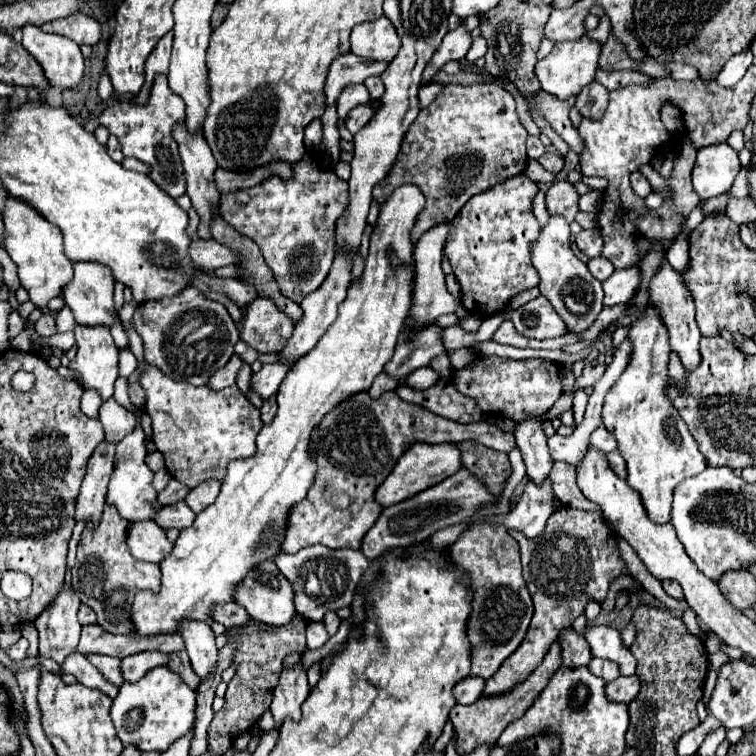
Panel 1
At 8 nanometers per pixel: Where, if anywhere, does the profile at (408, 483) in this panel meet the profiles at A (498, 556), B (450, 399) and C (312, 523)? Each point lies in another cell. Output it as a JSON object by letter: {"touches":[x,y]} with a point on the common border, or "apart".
{"A":"apart","B":"apart","C":{"touches":[399,460]}}

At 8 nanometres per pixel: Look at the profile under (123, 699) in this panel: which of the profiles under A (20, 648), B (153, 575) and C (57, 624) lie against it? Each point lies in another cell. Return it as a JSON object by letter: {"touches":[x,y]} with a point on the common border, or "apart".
{"A":"apart","B":"apart","C":"apart"}

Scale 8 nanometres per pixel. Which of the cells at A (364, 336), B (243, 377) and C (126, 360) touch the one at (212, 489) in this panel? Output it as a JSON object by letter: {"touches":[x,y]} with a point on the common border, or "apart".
{"A":{"touches":[212,502]},"B":"apart","C":"apart"}

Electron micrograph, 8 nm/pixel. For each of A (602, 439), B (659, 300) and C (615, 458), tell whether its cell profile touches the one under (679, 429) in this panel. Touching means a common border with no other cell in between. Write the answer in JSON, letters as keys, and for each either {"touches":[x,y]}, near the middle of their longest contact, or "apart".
{"A":{"touches":[612,434]},"B":{"touches":[668,337]},"C":{"touches":[624,461]}}

